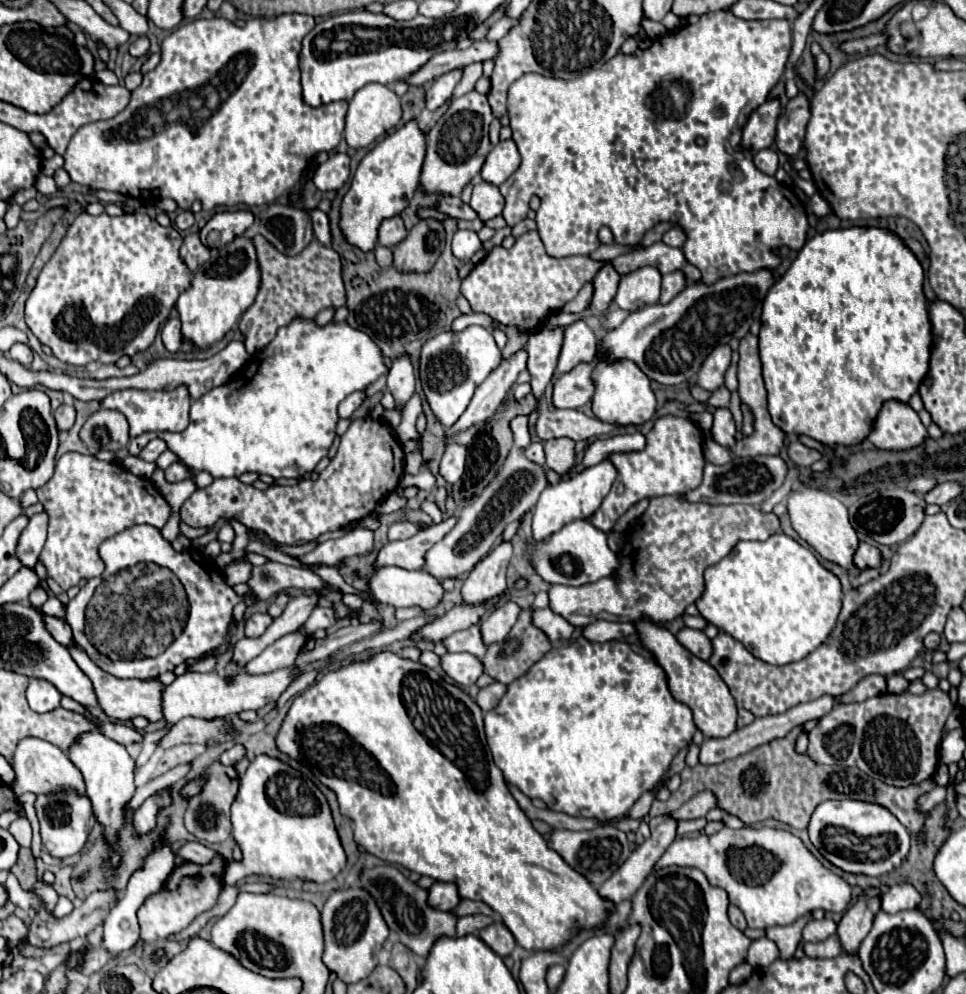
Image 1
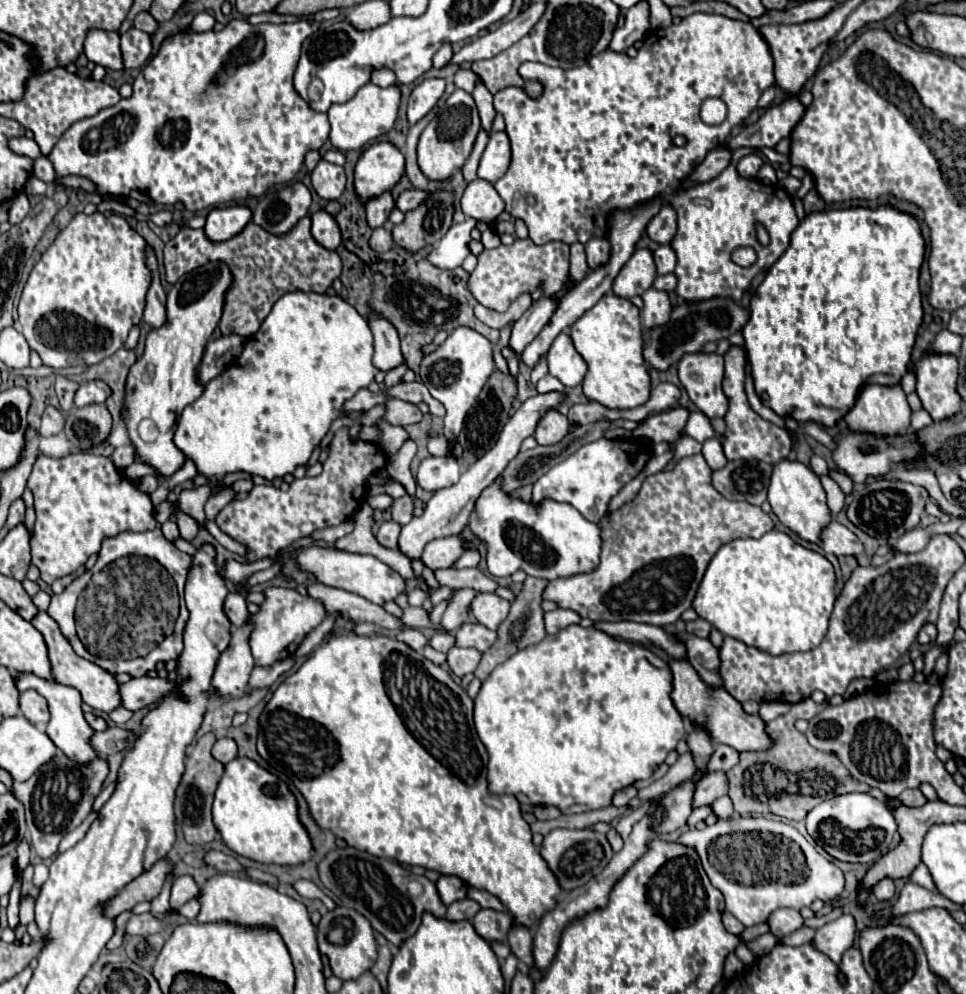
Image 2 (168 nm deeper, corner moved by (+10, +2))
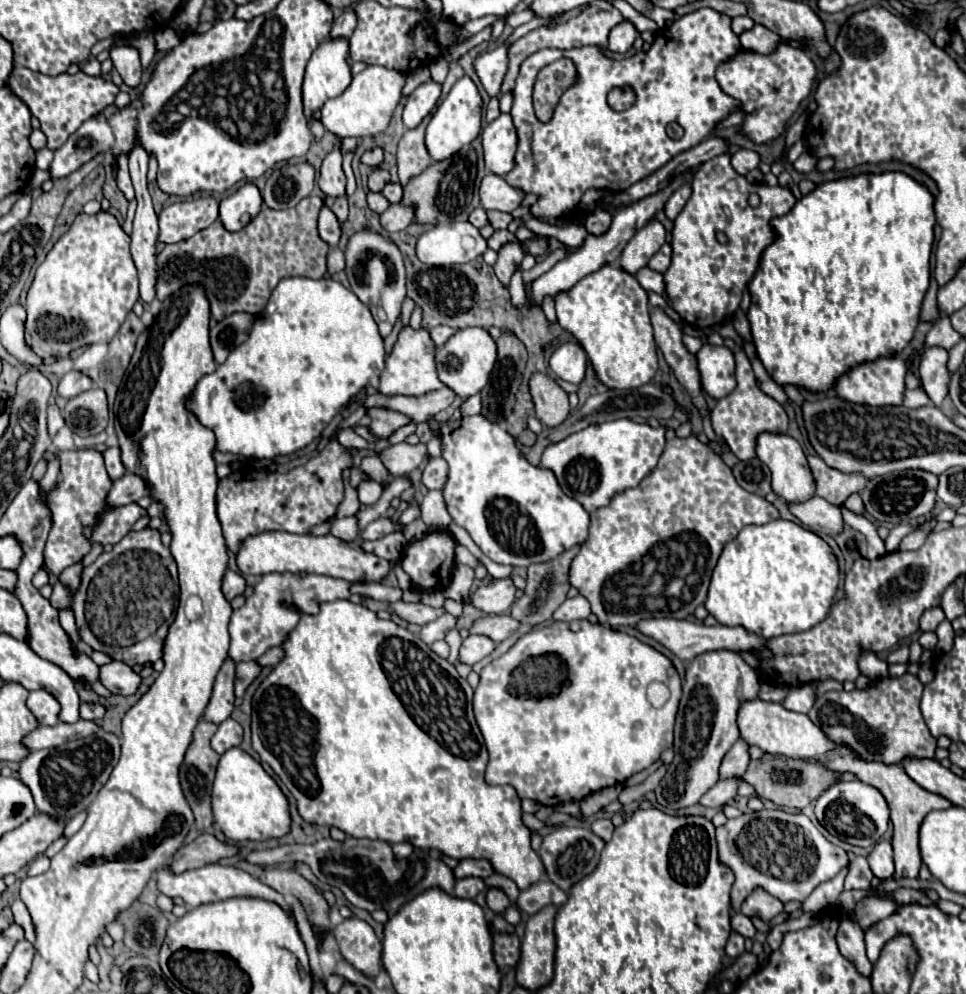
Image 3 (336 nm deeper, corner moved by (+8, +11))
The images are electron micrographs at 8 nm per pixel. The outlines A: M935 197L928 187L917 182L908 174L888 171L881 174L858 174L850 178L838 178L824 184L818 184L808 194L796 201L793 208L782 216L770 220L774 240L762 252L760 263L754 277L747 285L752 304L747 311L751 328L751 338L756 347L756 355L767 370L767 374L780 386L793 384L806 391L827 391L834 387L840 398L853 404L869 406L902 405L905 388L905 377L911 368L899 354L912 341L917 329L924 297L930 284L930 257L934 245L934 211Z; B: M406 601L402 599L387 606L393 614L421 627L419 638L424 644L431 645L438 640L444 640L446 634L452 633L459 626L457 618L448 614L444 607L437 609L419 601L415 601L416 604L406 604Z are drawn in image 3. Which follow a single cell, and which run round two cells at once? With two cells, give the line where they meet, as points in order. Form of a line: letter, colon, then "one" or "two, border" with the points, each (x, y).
A: two, border (898, 356), (885, 355), (857, 363), (848, 368), (833, 383), (834, 386)
B: two, border (446, 613), (433, 620), (420, 626)

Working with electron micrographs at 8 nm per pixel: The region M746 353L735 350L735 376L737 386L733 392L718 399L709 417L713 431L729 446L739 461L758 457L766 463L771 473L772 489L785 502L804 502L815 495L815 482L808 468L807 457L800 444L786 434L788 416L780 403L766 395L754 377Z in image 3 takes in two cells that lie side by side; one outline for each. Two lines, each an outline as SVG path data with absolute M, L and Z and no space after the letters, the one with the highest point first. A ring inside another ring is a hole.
M735 350L735 376L737 386L733 392L718 399L709 417L713 431L721 437L729 446L739 461L753 460L755 457L755 440L760 432L786 433L788 428L788 416L780 403L766 395L754 377L750 361L746 353Z
M760 432L755 440L755 457L766 463L771 473L772 489L785 502L804 502L815 495L815 482L808 468L807 457L800 444L786 433Z

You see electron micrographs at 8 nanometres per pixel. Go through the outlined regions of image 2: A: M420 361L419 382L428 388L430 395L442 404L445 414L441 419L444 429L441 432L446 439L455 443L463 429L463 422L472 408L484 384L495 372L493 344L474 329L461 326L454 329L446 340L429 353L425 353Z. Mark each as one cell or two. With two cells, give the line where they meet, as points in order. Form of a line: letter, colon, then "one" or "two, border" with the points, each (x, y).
A: one

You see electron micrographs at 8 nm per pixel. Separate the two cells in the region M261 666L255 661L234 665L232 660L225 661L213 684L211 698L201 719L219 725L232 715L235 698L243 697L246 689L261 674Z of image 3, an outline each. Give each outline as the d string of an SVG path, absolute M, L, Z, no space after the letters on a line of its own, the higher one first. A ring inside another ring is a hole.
M232 660L225 661L213 684L211 698L206 705L206 709L201 719L206 720L215 725L219 725L232 715L235 709L235 665Z
M255 661L243 662L235 665L235 698L243 697L246 689L252 682L261 674L261 666L258 666Z

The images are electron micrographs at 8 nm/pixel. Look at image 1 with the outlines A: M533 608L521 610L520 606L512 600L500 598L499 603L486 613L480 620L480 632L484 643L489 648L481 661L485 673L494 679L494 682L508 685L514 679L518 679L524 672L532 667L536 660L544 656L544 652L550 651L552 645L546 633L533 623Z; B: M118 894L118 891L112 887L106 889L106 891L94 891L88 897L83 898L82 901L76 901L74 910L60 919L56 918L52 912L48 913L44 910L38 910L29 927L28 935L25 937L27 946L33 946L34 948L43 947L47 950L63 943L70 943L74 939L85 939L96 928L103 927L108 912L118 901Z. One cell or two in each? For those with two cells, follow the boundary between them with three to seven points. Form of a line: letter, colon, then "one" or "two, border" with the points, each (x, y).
A: two, border (521, 610), (505, 638), (493, 642), (489, 646)
B: one

